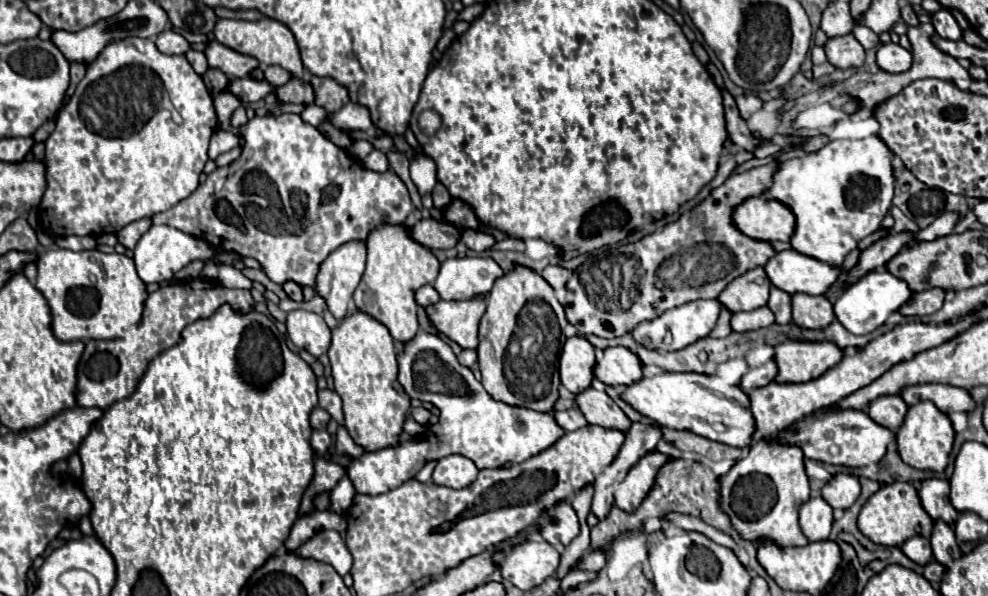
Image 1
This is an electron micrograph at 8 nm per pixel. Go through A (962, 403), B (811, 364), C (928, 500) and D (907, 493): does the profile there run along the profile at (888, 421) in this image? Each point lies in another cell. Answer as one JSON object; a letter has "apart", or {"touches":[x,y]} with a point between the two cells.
{"A":{"touches":[903,400]},"B":"apart","C":"apart","D":"apart"}

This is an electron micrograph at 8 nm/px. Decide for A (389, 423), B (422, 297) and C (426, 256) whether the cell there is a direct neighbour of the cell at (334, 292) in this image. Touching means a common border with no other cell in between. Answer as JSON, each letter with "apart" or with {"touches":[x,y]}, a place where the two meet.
{"A":{"touches":[346,315]},"B":"apart","C":{"touches":[361,276]}}

